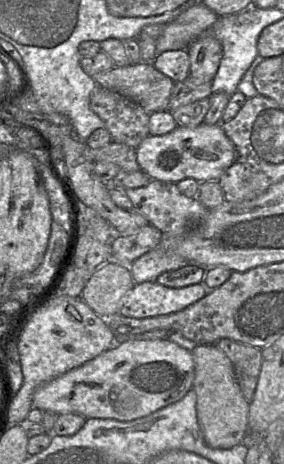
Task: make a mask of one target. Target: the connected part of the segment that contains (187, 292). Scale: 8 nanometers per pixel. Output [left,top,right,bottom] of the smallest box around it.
[119,281,206,318]

